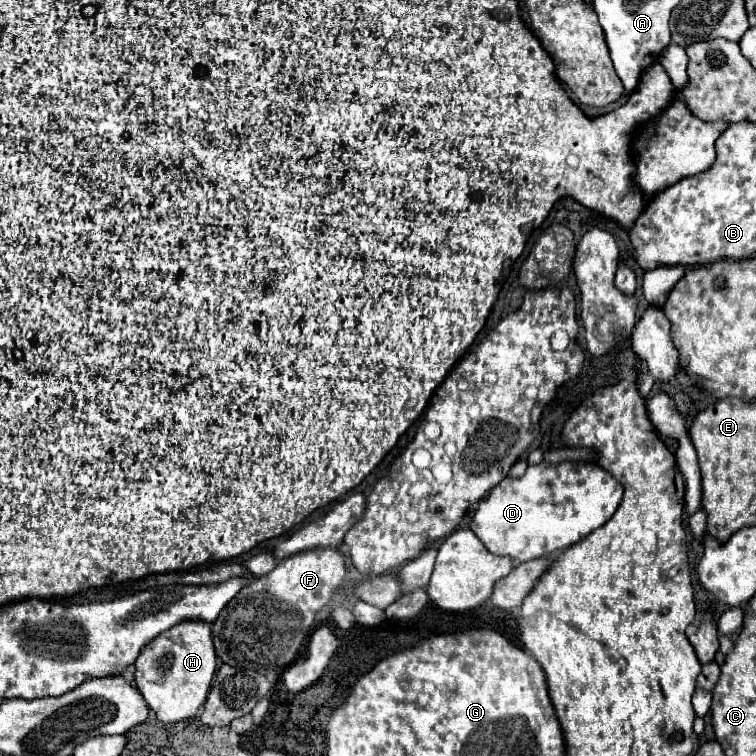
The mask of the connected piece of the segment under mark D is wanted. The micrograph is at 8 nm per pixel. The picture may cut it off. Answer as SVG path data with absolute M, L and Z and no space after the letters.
M560 463L560 465L530 465L520 479L504 479L498 483L488 497L484 497L476 509L476 515L470 523L470 529L480 537L480 541L494 553L494 555L508 555L520 563L536 559L546 553L560 551L584 535L592 533L594 529L602 527L618 509L622 501L622 485L606 473L602 467L594 463Z

